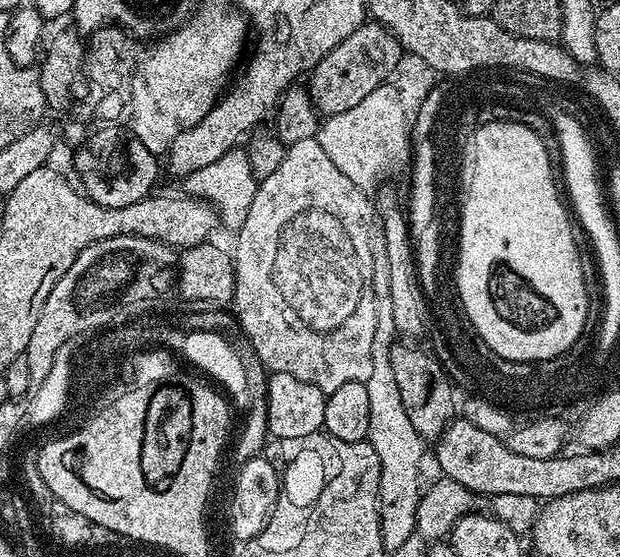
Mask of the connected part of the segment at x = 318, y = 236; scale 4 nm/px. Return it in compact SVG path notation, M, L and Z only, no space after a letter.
M318 139L302 140L287 148L285 158L281 158L281 166L269 174L269 178L258 181L253 198L253 206L249 206L249 214L245 222L237 229L239 236L233 247L235 261L235 299L233 315L243 327L243 332L253 342L253 350L257 350L257 358L261 358L268 373L280 372L293 374L293 378L301 378L301 382L309 382L317 386L324 394L345 386L345 382L366 382L373 370L373 334L377 333L377 313L374 310L373 296L373 256L375 248L371 244L371 218L374 219L373 200L366 191L359 189L341 174L332 159L325 154Z

